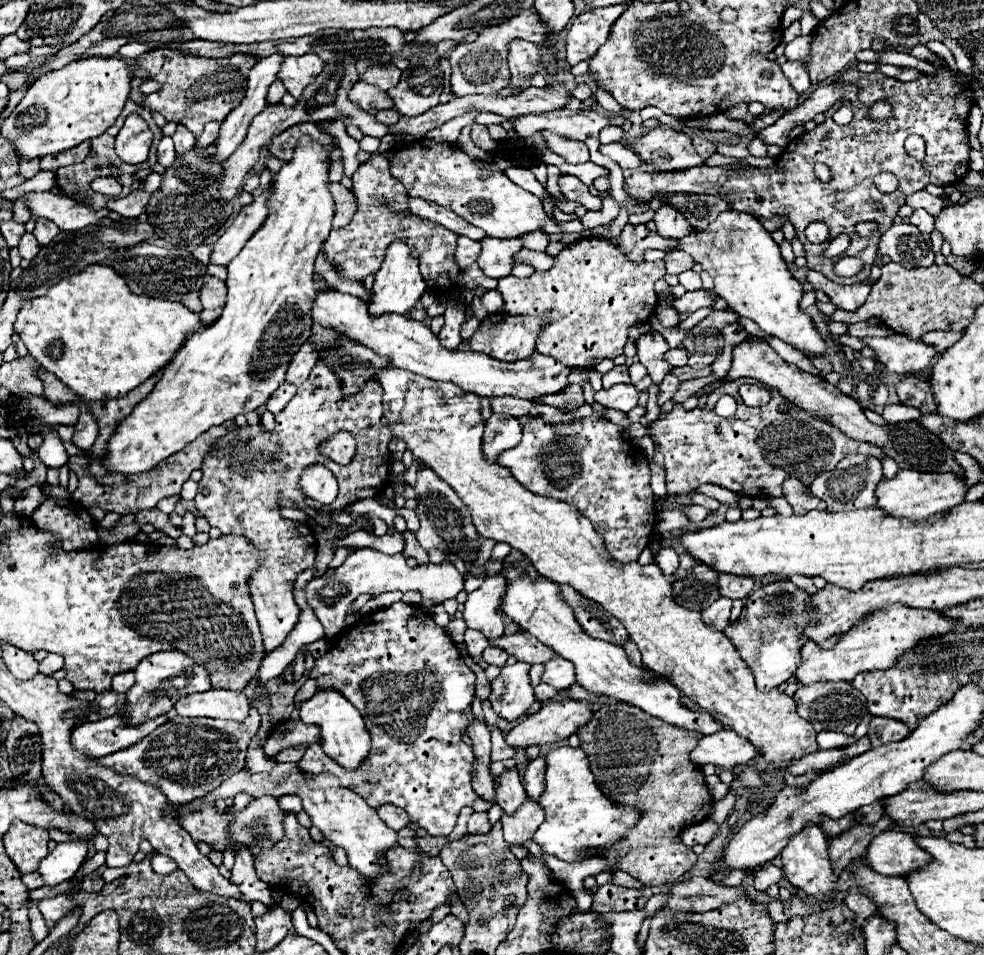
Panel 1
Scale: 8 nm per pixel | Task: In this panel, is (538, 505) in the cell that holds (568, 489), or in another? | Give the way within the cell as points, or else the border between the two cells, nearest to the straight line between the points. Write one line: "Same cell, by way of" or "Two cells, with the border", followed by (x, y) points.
Two cells, with the border (501, 466), (508, 468), (511, 475), (530, 492), (571, 504), (575, 511), (580, 512), (583, 517), (590, 520), (594, 530), (599, 535)

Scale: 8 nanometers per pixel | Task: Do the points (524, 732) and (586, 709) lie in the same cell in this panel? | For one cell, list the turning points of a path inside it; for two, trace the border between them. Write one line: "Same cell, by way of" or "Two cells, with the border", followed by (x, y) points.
Same cell, by way of (558, 717)

